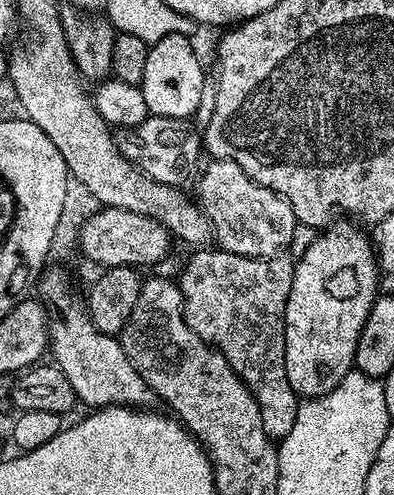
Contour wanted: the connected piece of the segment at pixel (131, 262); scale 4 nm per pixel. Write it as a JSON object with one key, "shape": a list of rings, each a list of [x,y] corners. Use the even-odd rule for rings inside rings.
{"shape":[[[103,207],[91,215],[79,231],[79,247],[103,269],[127,266],[144,269],[150,263],[159,263],[167,255],[172,236],[155,219],[116,207]]]}

